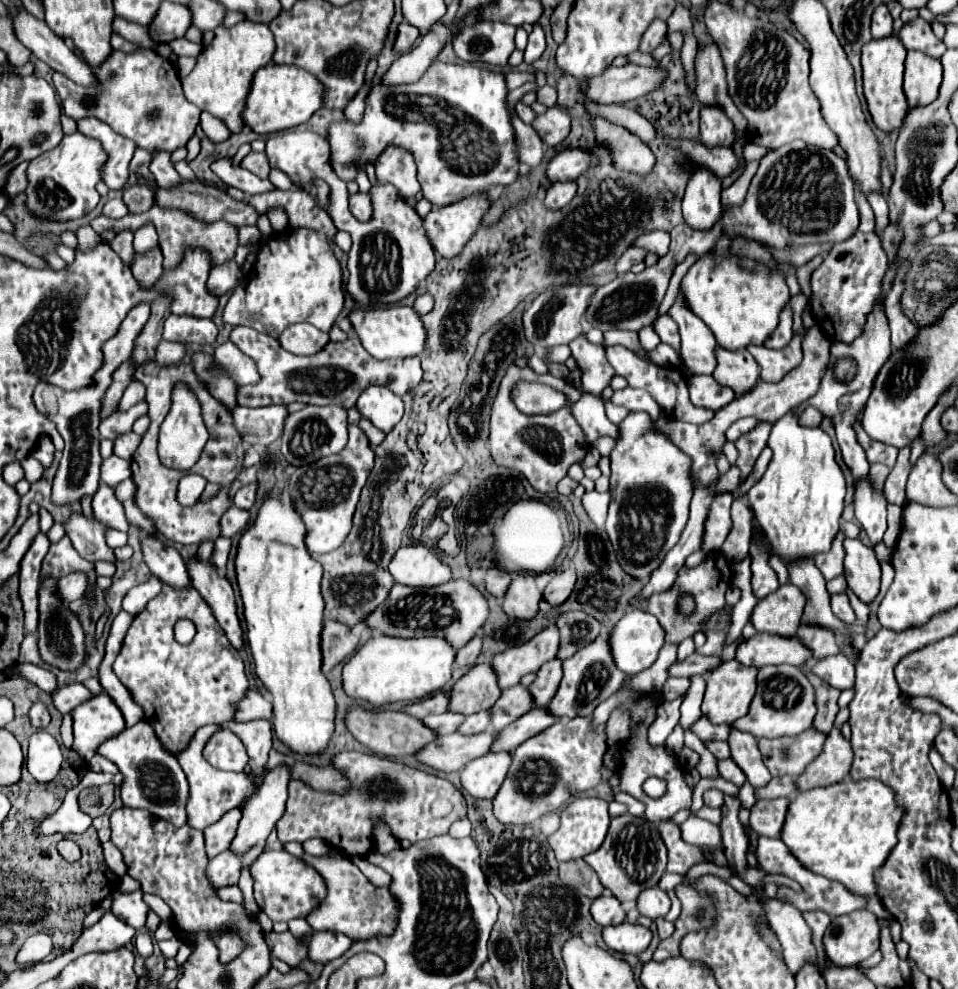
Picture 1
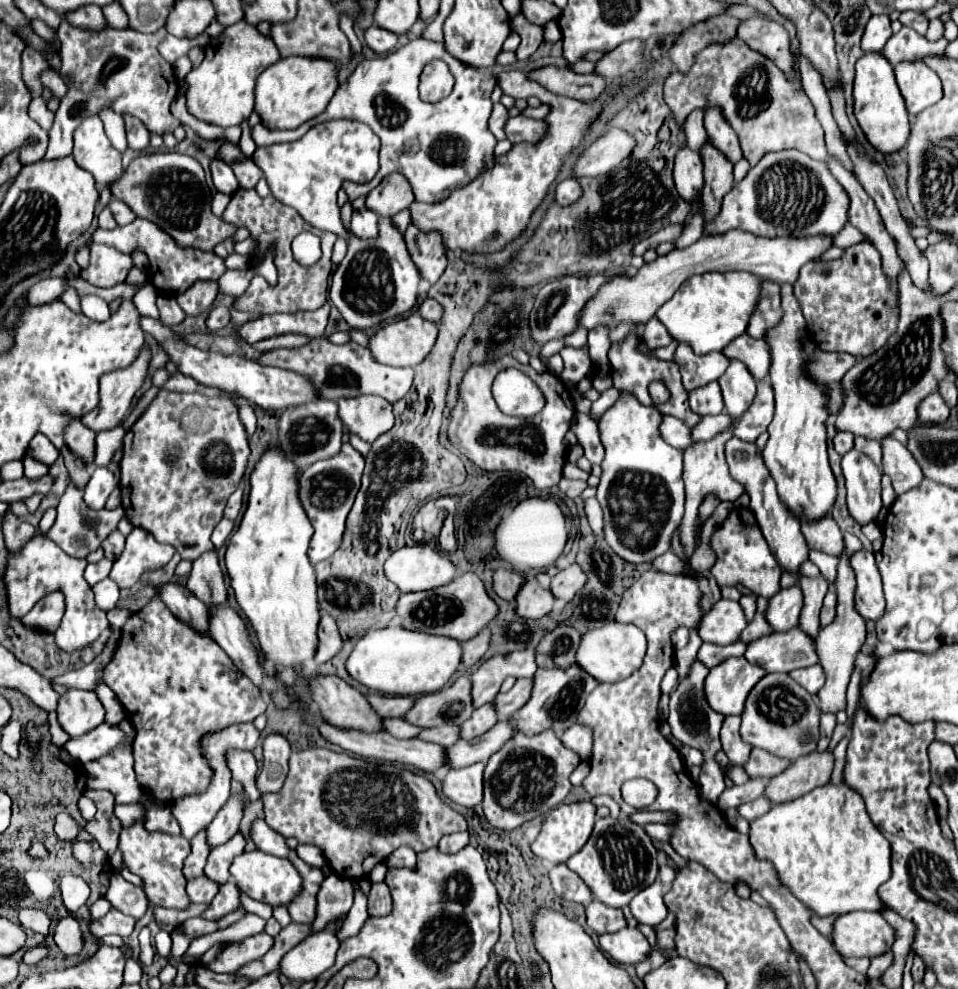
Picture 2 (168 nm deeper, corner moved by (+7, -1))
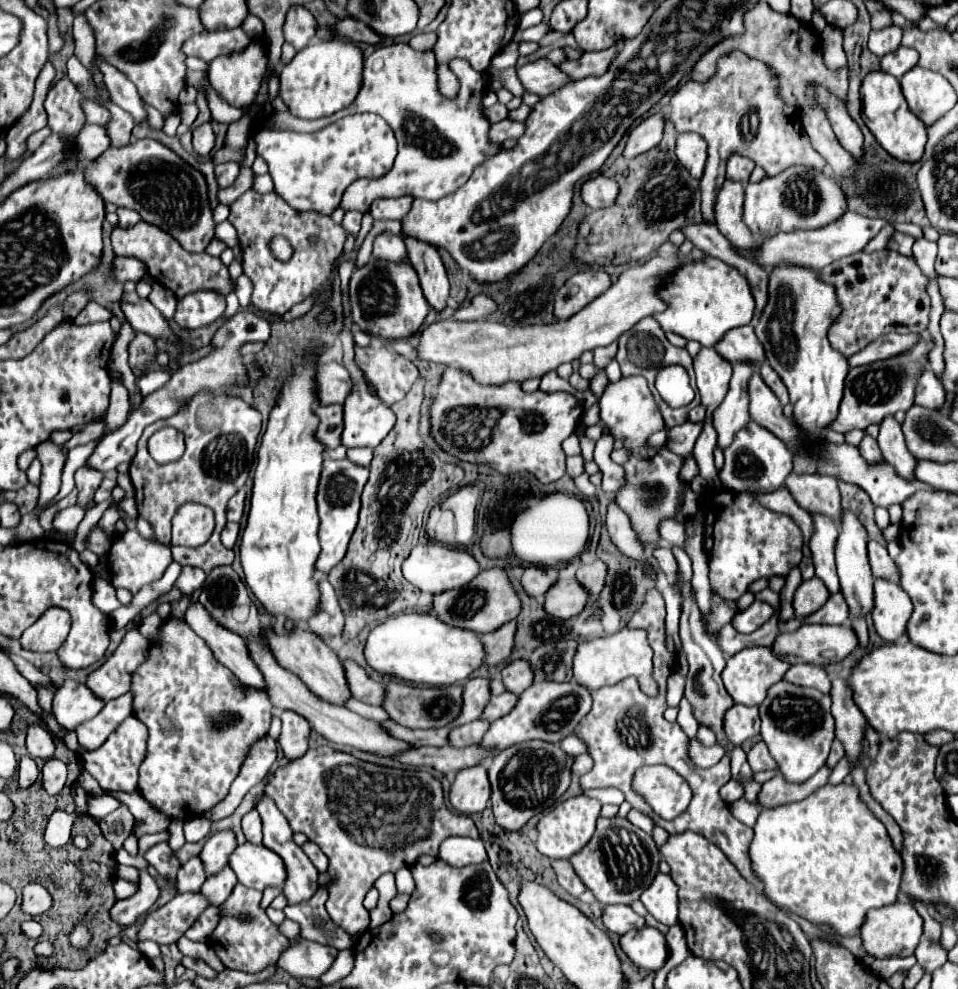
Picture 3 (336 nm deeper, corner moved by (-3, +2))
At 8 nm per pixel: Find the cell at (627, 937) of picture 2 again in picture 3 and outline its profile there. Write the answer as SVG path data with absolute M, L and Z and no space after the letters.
M648 925L622 935L620 947L638 967L648 971L658 971L668 959L666 937Z

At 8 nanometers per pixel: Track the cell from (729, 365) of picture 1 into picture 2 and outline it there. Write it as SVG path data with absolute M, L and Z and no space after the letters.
M730 360L728 370L724 372L722 378L718 378L718 384L722 388L724 396L724 406L728 414L734 414L734 418L740 418L750 402L754 400L754 390L756 382L746 370L746 366L738 360Z

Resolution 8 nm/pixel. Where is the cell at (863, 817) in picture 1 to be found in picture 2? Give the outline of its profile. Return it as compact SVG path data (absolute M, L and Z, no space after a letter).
M844 782L826 784L800 796L798 800L774 804L768 814L758 818L758 822L752 822L750 844L754 846L758 858L770 860L780 880L786 882L792 894L818 916L838 916L854 910L882 910L876 890L890 878L890 842L874 826L862 796Z

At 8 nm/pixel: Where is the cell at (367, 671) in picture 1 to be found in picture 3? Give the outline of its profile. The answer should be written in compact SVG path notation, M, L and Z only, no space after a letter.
M408 613L388 617L374 627L364 649L366 661L382 673L424 685L452 685L466 681L484 663L484 645L476 633L450 627L430 613Z

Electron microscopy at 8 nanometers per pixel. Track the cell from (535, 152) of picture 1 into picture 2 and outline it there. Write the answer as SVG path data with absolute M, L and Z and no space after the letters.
M498 102L498 104L494 104L494 110L492 110L492 116L490 116L490 130L492 130L492 134L496 136L496 140L506 140L506 132L504 132L504 126L506 126L506 122L508 122L508 110L504 108L504 104L502 102Z

